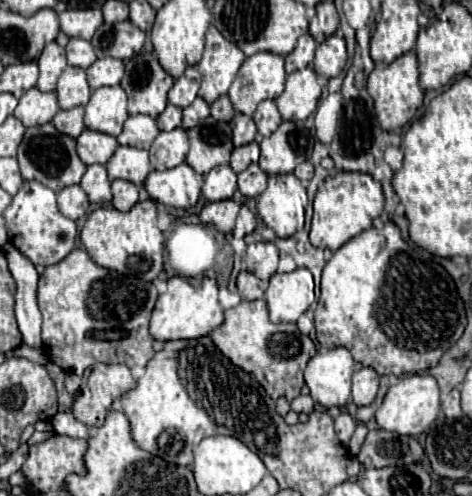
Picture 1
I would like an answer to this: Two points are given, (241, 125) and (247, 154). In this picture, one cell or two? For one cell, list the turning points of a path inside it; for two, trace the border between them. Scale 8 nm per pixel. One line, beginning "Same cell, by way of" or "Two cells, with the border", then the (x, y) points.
Two cells, with the border (235, 147), (240, 147), (246, 144), (250, 144), (250, 142), (259, 140)

